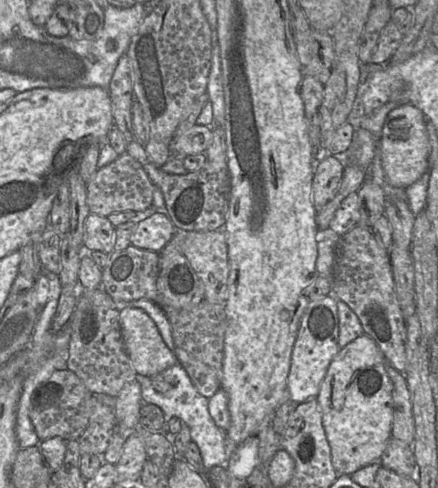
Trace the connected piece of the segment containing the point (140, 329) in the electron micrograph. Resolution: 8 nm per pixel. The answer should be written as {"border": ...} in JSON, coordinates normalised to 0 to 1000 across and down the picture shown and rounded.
{"border":[[[283,629],[274,635],[272,662],[290,727],[313,766],[349,773],[409,744],[329,635]]]}

